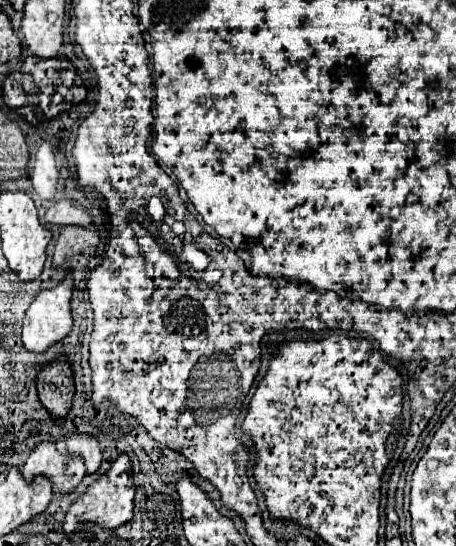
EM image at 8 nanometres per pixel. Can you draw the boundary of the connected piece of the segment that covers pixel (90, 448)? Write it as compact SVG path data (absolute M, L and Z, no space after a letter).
M61 436L56 442L61 454L79 456L85 462L85 472L95 474L101 464L101 450L93 436Z

